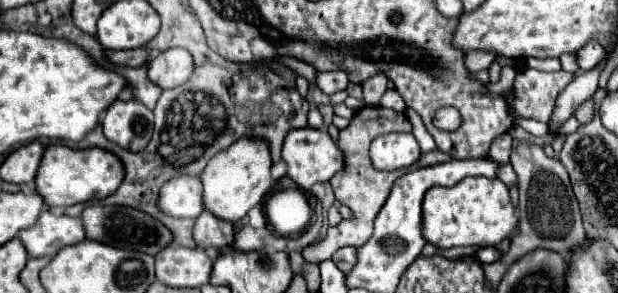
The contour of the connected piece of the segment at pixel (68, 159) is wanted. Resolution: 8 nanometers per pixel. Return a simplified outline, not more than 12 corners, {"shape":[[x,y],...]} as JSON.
{"shape":[[48,146],[36,190],[48,206],[106,198],[124,166],[104,148]]}

